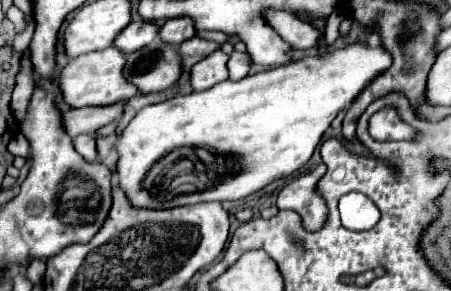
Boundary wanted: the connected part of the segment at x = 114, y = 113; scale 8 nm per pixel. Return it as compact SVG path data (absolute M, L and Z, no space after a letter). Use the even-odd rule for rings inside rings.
M125 101L105 105L105 107L81 107L81 109L69 109L63 113L65 131L69 131L71 137L77 137L81 133L95 133L103 125L121 119Z

